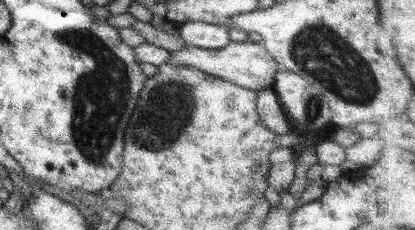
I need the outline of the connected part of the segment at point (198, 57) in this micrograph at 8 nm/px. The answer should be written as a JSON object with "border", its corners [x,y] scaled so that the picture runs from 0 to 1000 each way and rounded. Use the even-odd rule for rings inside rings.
{"border":[[[552,183],[542,209],[528,217],[494,217],[494,209],[475,209],[470,200],[446,196],[431,222],[410,226],[412,278],[422,287],[460,287],[475,296],[494,322],[508,322],[518,339],[547,348],[581,383],[598,383],[600,391],[617,396],[634,383],[646,383],[658,365],[663,317],[677,300],[667,261],[643,226],[643,209],[634,191],[605,183]]]}

